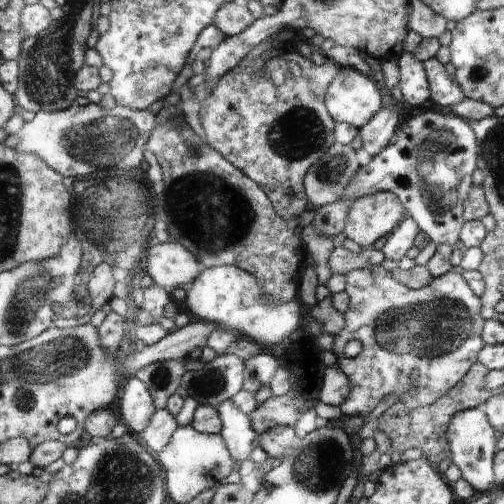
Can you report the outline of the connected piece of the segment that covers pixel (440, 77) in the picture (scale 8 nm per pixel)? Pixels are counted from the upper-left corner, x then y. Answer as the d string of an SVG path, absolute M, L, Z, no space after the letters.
M432 57L423 63L430 89L430 106L441 110L449 110L456 106L464 98L463 90L460 90L459 83L449 77L436 57Z

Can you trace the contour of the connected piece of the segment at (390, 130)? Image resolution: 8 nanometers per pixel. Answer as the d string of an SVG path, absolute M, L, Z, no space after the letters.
M396 101L390 106L379 110L367 125L360 129L364 150L370 156L376 156L382 148L388 146L395 138L398 128L398 109Z

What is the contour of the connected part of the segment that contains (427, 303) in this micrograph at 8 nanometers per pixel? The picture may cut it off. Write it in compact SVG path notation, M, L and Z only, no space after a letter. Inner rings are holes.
M381 265L365 269L350 270L345 274L345 291L349 296L348 310L345 316L346 326L334 337L331 351L341 365L341 371L351 384L350 396L340 404L343 415L360 416L363 412L372 412L389 395L396 394L398 402L404 402L408 408L422 408L434 404L438 398L448 394L470 367L478 362L480 350L483 350L483 328L486 320L482 318L480 298L472 292L462 275L448 272L433 279L419 289L404 286L390 271ZM350 340L362 342L362 351L348 358L342 352ZM412 368L419 370L418 382L410 380Z

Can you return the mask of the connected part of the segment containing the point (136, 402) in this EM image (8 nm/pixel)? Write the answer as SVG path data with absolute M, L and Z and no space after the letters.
M137 376L128 381L123 392L120 398L122 419L129 430L139 435L150 426L159 411L156 400L148 384Z

